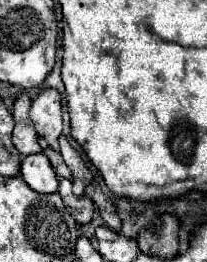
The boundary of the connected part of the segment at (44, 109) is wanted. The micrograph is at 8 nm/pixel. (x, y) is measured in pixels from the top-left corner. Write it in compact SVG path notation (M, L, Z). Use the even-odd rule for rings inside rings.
M53 88L41 90L31 104L31 120L39 136L47 140L53 150L59 150L59 136L61 136L61 94Z

